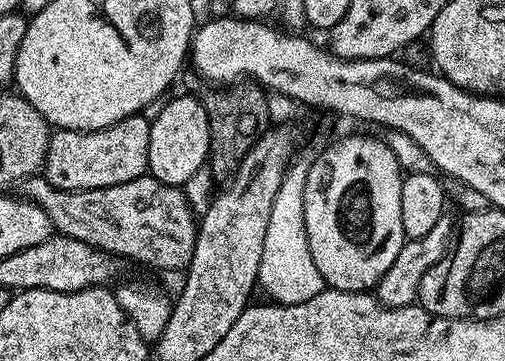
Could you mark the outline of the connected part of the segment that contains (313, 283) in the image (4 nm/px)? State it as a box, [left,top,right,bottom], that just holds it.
[258,185,325,305]

